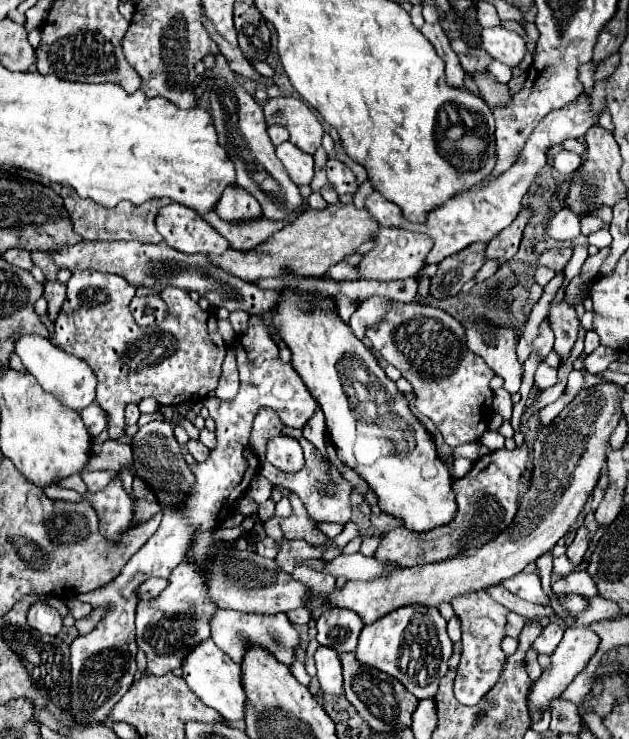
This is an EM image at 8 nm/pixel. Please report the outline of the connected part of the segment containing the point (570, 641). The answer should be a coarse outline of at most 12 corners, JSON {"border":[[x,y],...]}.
{"border":[[591,606],[575,616],[529,690],[543,712],[597,652]]}

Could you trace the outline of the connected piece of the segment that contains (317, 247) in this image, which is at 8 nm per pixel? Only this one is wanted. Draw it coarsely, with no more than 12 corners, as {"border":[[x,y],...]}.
{"border":[[365,208],[305,210],[213,264],[245,282],[323,276],[373,240]]}

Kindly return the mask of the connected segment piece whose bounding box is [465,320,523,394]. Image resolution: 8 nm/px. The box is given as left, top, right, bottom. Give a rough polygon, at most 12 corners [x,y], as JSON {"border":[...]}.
{"border":[[483,320],[465,324],[469,350],[499,374],[507,392],[521,386],[517,338]]}

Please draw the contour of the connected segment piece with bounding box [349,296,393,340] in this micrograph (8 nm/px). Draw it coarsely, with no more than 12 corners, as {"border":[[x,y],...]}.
{"border":[[371,296],[357,306],[349,326],[363,340],[375,326],[391,310],[393,300]]}

